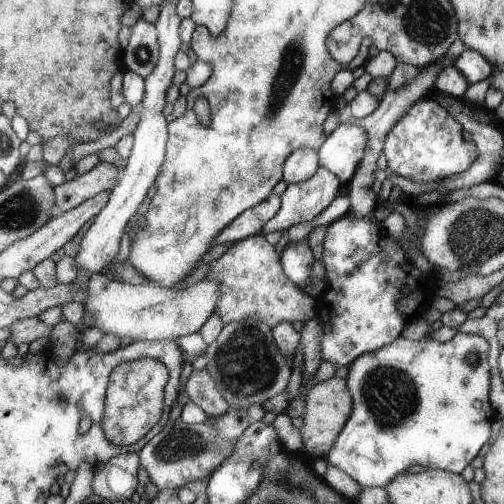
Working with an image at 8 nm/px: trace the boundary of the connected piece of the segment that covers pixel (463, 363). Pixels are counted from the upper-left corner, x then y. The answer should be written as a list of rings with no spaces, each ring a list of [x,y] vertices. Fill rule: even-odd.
[[[458,332],[449,342],[440,343],[433,339],[423,339],[420,342],[410,341],[398,337],[390,345],[382,349],[362,355],[348,367],[348,388],[353,398],[353,413],[341,431],[341,435],[334,442],[333,449],[324,458],[329,466],[341,469],[355,482],[360,484],[362,489],[367,487],[384,487],[392,483],[400,474],[408,472],[415,465],[420,469],[441,469],[450,473],[461,474],[466,466],[480,454],[484,444],[491,438],[491,426],[496,417],[489,400],[490,389],[490,368],[488,362],[489,343],[482,337]],[[475,355],[477,359],[471,363],[469,359]]]

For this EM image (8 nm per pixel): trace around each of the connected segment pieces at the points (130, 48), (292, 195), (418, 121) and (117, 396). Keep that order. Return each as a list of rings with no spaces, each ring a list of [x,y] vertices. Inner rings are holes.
[[[142,17],[131,28],[125,49],[125,66],[127,71],[146,79],[156,67],[159,56],[157,31],[154,25]]]
[[[318,168],[318,171],[309,180],[288,185],[284,194],[280,196],[280,210],[278,210],[276,216],[264,226],[262,233],[266,235],[273,231],[287,231],[293,225],[311,221],[320,215],[320,212],[324,212],[324,210],[332,204],[332,200],[334,200],[336,196],[338,196],[338,176],[326,168]]]
[[[432,97],[420,100],[406,112],[406,115],[390,130],[383,145],[383,152],[388,161],[387,168],[395,175],[420,184],[442,182],[447,177],[466,171],[477,160],[479,154],[473,141],[464,140],[463,127]]]
[[[136,357],[132,361],[121,362],[110,373],[105,393],[103,430],[110,443],[117,446],[132,446],[141,440],[159,422],[165,407],[166,387],[169,381],[169,368],[157,359]]]

